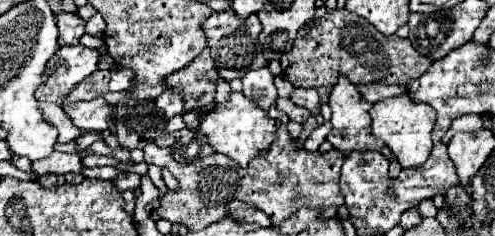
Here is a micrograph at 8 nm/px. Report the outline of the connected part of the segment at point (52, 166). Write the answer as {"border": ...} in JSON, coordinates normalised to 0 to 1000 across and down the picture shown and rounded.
{"border":[[[107,644],[103,669],[91,669],[83,686],[67,686],[67,729],[87,737],[135,737],[135,729],[164,729],[168,695],[160,653],[127,653],[127,644]]]}

